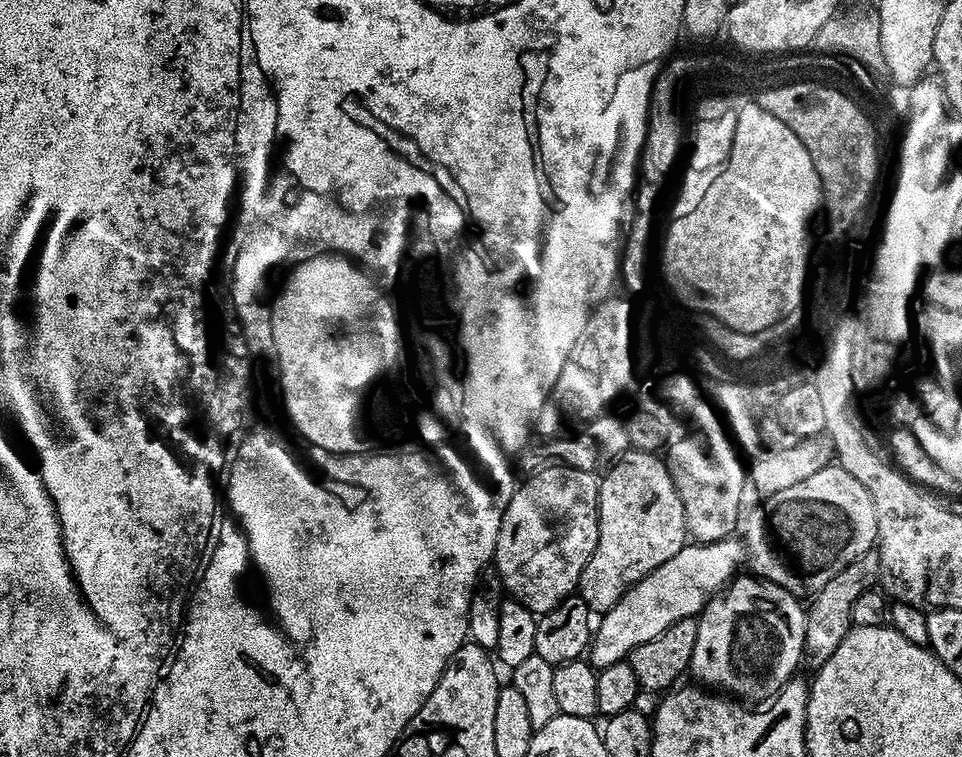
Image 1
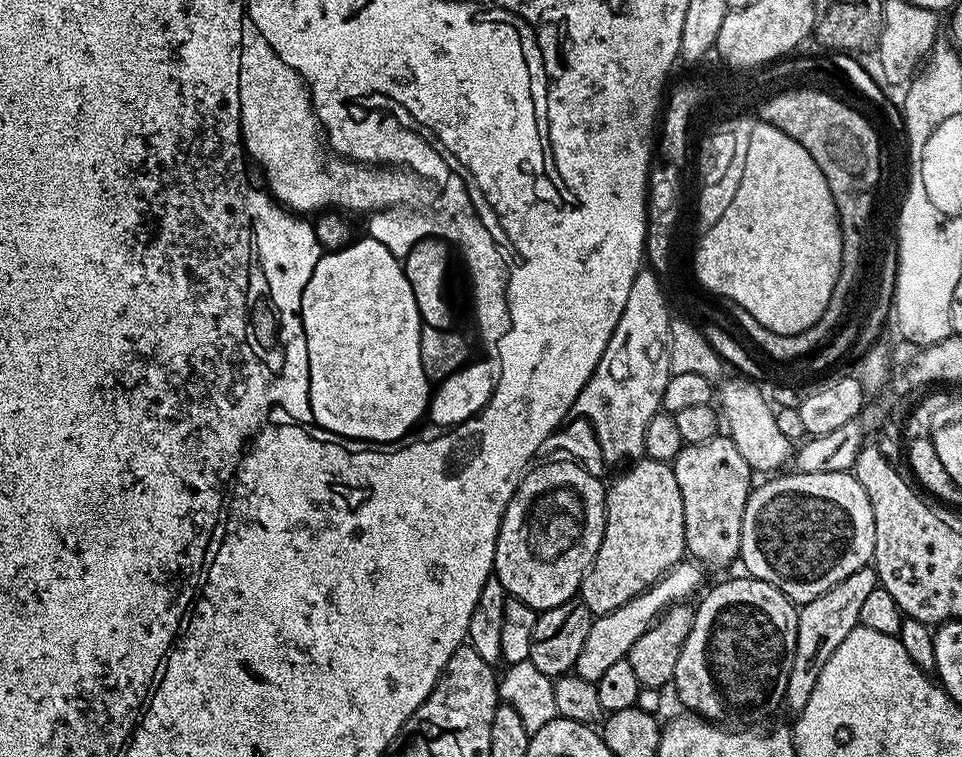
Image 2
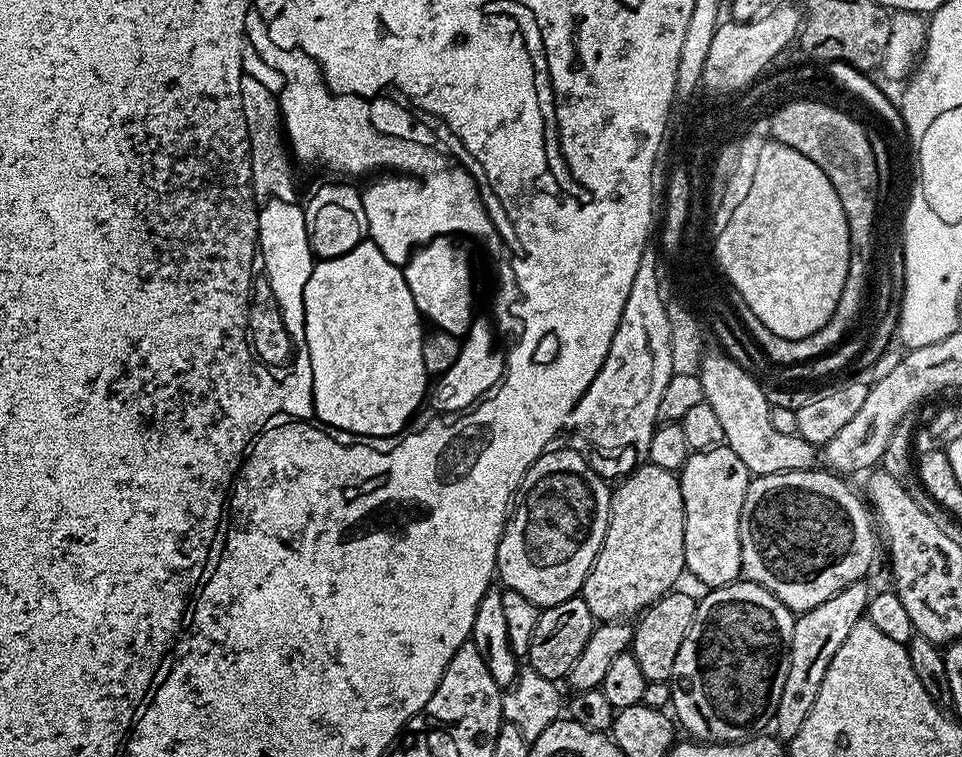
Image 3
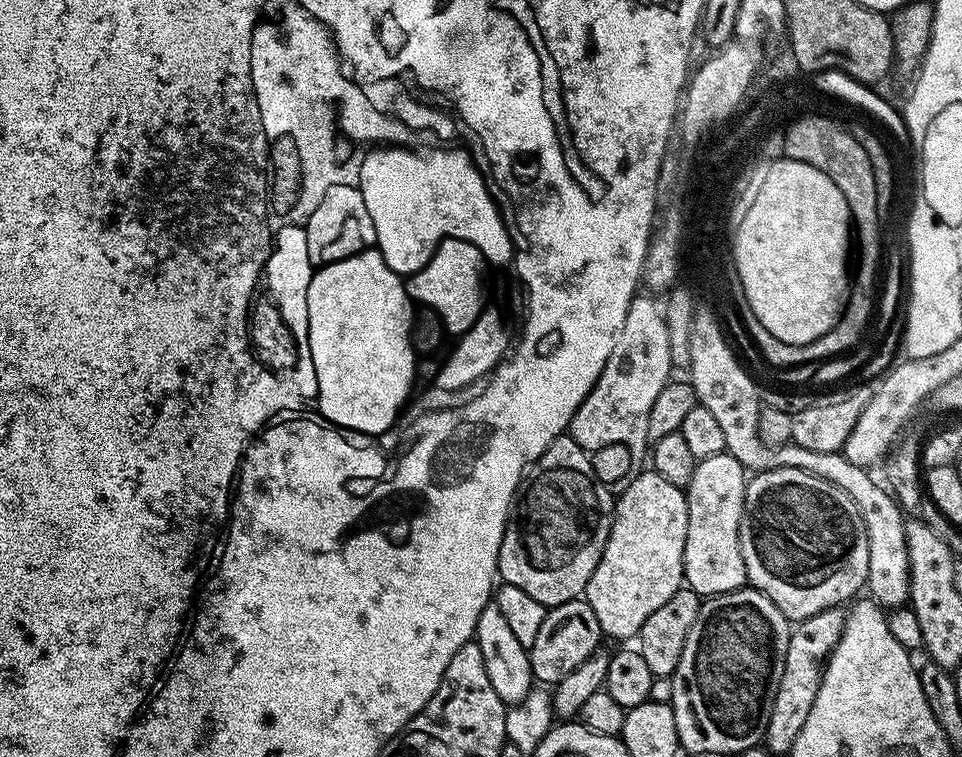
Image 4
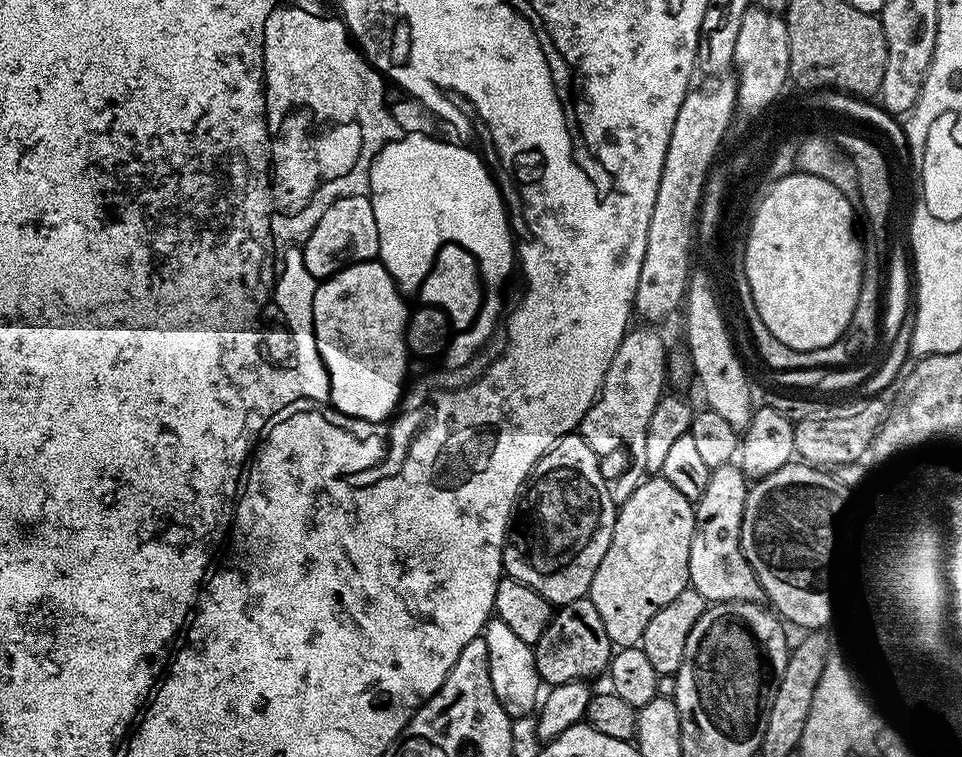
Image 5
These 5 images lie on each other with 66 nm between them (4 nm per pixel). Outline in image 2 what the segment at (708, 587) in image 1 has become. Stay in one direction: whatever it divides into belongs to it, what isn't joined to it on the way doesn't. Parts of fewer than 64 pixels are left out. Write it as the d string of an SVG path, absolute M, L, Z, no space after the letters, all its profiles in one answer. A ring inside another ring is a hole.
M678 563L659 582L647 588L642 594L630 598L630 602L618 606L618 610L595 617L586 636L586 642L578 653L574 667L575 675L595 682L602 678L602 674L606 674L609 666L614 666L614 662L625 659L630 646L634 646L634 642L638 642L638 638L646 634L646 630L660 617L660 613L674 604L683 604L689 599L688 595L700 584L700 571L702 568L699 563Z

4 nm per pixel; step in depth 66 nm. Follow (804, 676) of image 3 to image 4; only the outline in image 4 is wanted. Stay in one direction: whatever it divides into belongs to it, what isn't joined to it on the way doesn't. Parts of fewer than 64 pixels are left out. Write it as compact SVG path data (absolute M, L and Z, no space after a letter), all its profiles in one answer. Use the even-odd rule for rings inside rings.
M843 607L828 608L822 614L814 614L810 618L799 621L793 627L790 646L786 650L786 662L782 670L782 682L778 690L780 705L798 706L801 710L810 709L814 698L818 698L818 690L822 686L824 671L832 651L838 646L844 629Z

